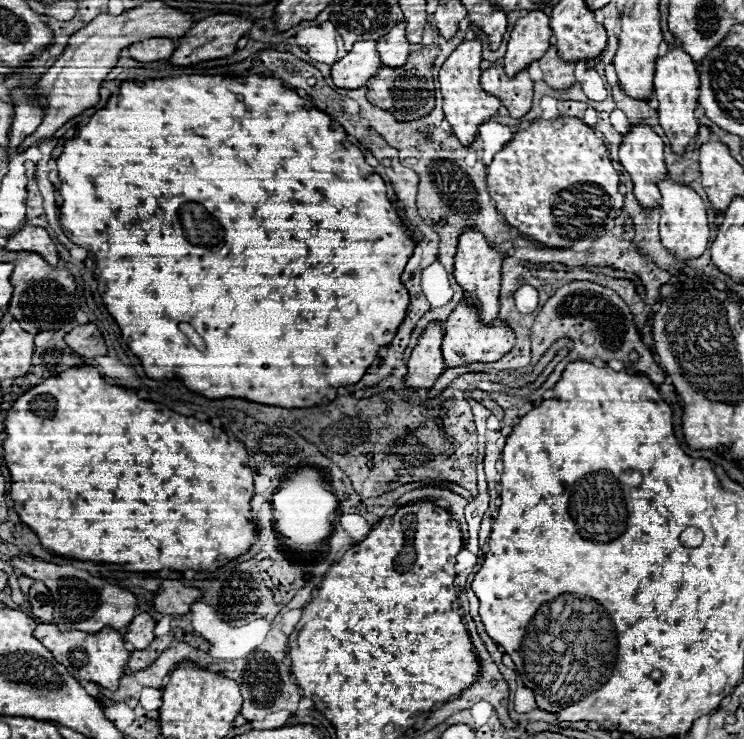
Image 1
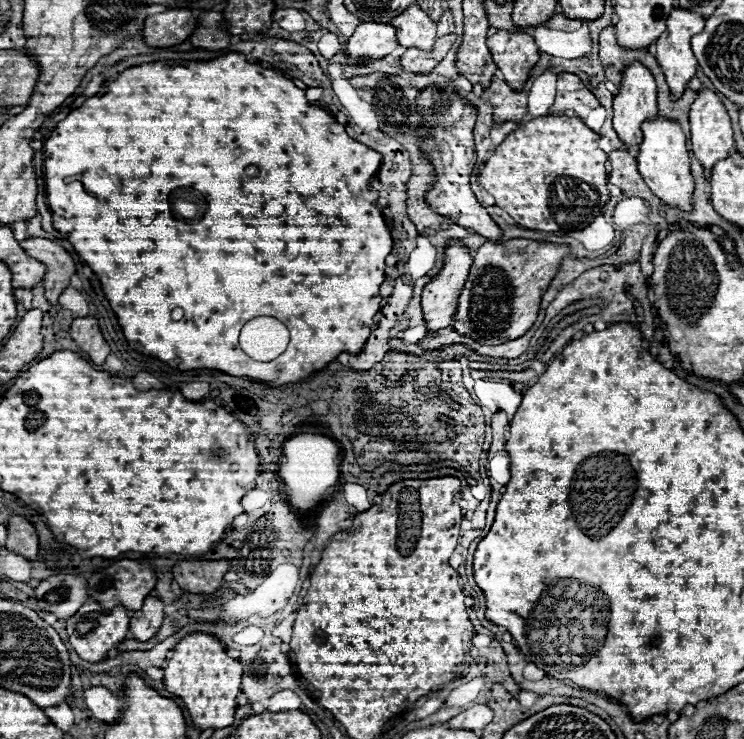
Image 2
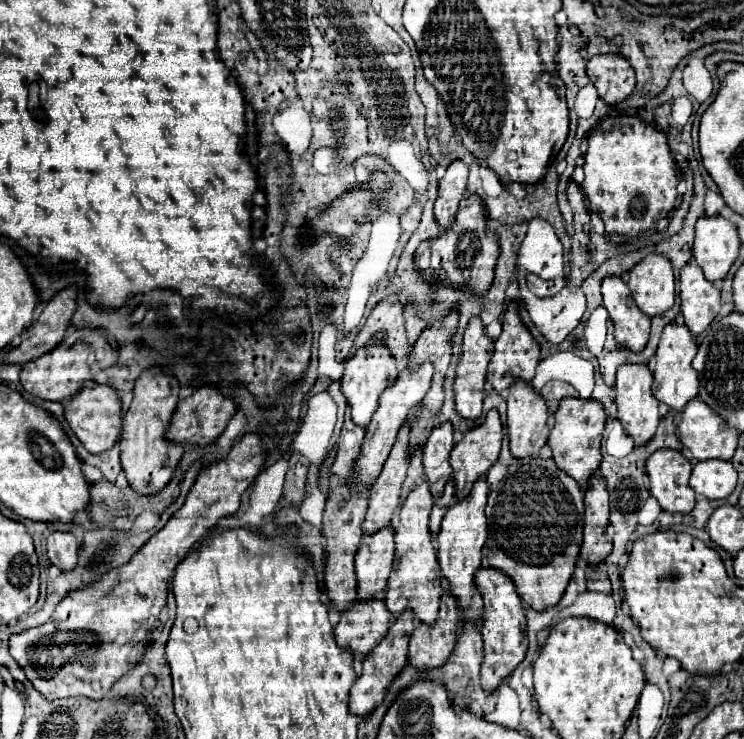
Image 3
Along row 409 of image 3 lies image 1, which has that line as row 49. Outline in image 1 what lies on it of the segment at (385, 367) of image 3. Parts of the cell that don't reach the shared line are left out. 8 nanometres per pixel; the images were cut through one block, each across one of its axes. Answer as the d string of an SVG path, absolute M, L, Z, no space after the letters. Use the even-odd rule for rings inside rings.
M376 40L356 42L352 50L332 66L332 80L338 88L360 88L380 70L380 56L376 50Z

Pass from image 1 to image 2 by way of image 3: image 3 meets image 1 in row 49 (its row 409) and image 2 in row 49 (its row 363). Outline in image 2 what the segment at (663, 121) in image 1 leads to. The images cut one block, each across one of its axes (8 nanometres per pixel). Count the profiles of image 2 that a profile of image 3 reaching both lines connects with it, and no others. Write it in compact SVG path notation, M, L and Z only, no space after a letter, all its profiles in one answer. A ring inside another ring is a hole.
M674 8L670 12L670 16L668 16L668 28L666 28L666 32L654 44L656 46L656 60L660 62L660 66L664 70L664 76L666 76L666 82L670 86L672 98L680 98L682 90L686 90L686 84L696 74L698 62L696 62L696 56L692 54L690 38L694 34L698 34L700 30L704 30L704 18L700 18L700 14L692 14L692 10Z

